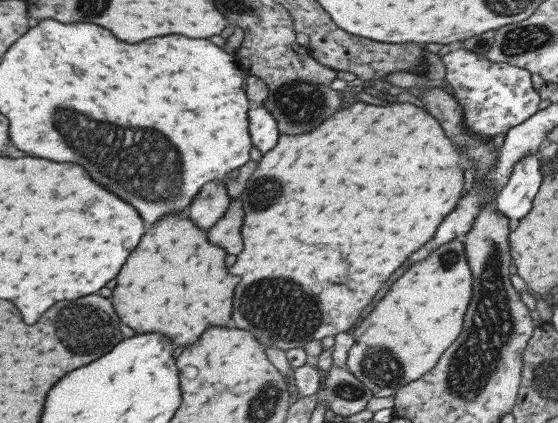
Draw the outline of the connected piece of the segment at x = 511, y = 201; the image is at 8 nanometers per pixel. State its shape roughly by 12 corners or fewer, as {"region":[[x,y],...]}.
{"region":[[538,153],[517,159],[494,199],[518,221],[542,181]]}

